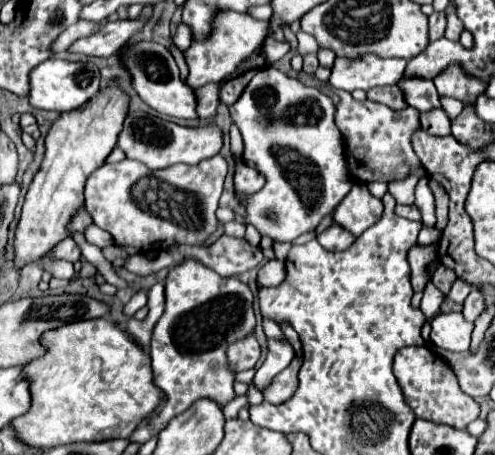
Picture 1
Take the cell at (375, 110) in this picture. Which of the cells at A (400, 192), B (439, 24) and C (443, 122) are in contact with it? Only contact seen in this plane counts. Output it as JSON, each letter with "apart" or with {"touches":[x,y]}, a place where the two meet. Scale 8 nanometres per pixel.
{"A":{"touches":[405,178]},"B":"apart","C":{"touches":[419,120]}}

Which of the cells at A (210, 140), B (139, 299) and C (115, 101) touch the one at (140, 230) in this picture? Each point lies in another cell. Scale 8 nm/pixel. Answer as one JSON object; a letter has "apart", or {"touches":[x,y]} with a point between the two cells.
{"A":{"touches":[172,165]},"B":"apart","C":{"touches":[86,181]}}

